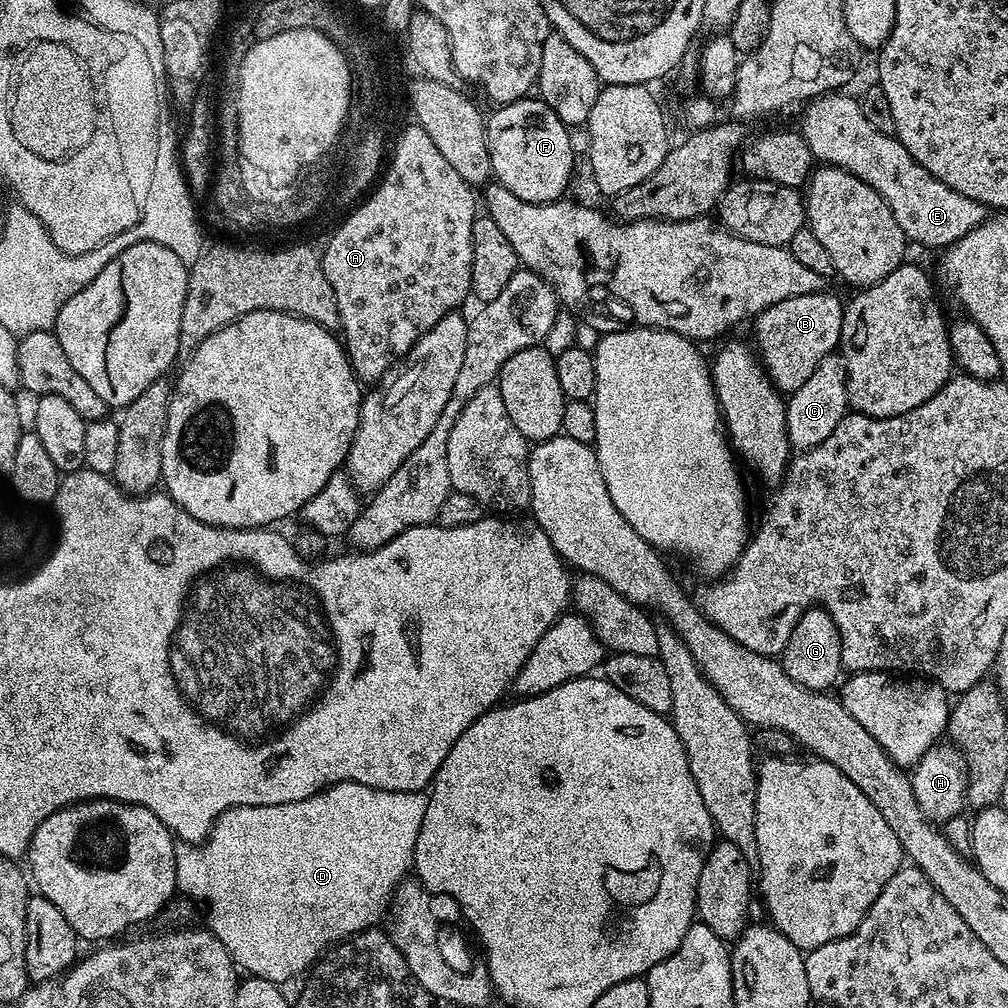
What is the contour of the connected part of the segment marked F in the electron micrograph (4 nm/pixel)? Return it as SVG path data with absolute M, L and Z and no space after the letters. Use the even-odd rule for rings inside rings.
M525 98L515 100L509 104L499 105L495 109L493 116L489 115L486 120L488 129L488 157L492 163L492 176L495 183L506 186L506 190L510 190L510 194L518 194L518 198L522 198L522 202L534 202L535 204L551 204L552 201L561 199L565 195L564 192L568 188L568 183L572 180L572 136L569 125L562 122L562 118L558 118L558 114L554 114L554 110L550 110L550 106L546 106L543 100L539 98Z

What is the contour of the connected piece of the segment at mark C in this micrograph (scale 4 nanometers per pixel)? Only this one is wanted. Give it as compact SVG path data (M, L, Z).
M839 354L822 358L822 362L814 366L814 374L810 374L810 378L806 378L806 382L798 386L798 390L790 393L786 403L786 430L793 449L813 448L818 446L818 442L826 442L834 426L838 426L838 422L842 422L842 418L850 411L843 358Z

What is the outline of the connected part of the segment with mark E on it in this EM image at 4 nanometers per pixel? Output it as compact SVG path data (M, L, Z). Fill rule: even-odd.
M843 91L826 92L803 105L798 131L810 146L813 157L825 165L841 168L866 182L890 206L894 222L902 226L905 241L921 244L924 248L947 249L970 230L974 230L988 219L990 212L984 205L950 190L946 182L938 182L902 146L895 136L878 134L866 117L862 115L859 99L855 95L844 96Z

